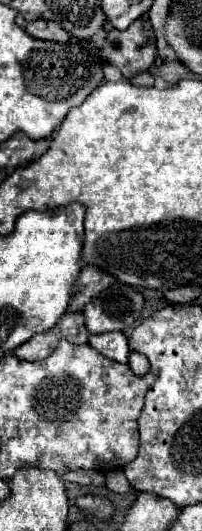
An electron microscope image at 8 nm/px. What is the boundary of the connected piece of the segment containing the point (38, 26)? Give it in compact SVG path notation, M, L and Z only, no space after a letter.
M34 20L26 26L26 32L36 38L36 40L48 40L48 42L68 42L70 36L66 30L62 30L60 24L56 22L46 22L46 20Z

